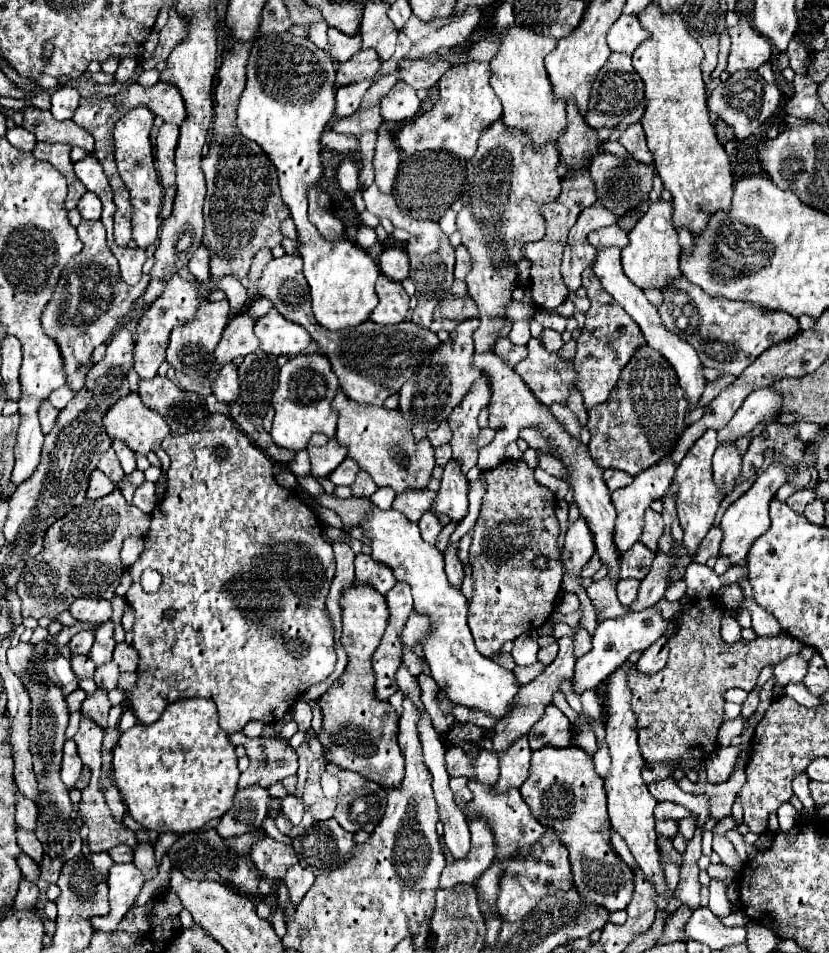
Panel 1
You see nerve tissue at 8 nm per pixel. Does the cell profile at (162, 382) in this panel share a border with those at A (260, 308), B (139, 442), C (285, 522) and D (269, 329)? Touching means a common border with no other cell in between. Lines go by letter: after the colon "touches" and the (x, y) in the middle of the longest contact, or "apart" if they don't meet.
A: apart
B: touches (154, 409)
C: touches (192, 431)
D: apart

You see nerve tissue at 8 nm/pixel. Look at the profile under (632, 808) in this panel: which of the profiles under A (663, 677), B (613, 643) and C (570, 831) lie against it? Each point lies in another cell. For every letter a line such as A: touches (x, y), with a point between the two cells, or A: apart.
A: touches (634, 716)
B: touches (617, 668)
C: touches (606, 804)

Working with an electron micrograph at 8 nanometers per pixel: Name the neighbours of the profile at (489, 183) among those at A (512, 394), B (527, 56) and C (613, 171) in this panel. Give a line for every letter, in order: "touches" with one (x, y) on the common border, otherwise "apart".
A: touches (484, 351)
B: touches (526, 134)
C: apart

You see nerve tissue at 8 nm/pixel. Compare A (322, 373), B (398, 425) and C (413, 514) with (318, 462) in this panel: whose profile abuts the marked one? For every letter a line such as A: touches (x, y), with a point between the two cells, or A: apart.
A: touches (318, 433)
B: touches (342, 446)
C: apart

